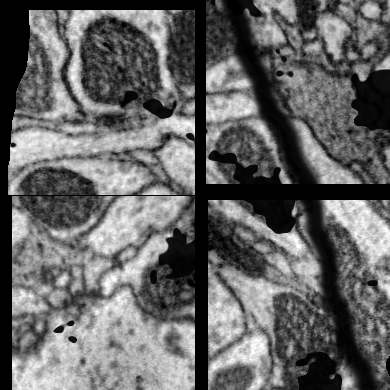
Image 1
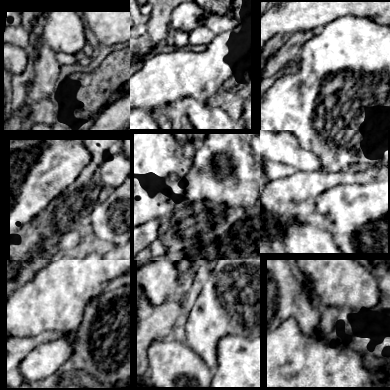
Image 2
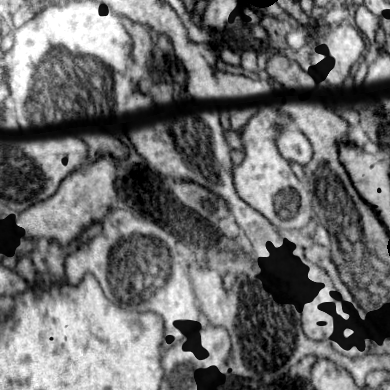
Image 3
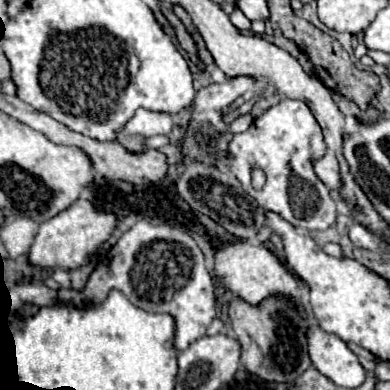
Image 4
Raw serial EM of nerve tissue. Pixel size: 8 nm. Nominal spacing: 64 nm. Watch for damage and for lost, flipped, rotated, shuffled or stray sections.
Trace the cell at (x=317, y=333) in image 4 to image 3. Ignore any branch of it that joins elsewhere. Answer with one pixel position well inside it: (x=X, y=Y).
(x=332, y=383)

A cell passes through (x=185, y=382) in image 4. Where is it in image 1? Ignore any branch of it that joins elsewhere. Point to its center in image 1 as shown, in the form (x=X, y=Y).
(x=234, y=379)

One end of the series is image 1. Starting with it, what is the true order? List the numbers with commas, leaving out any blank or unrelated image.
1, 3, 2, 4

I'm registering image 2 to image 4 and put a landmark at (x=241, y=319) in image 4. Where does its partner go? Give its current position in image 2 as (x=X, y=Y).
(x=160, y=329)

